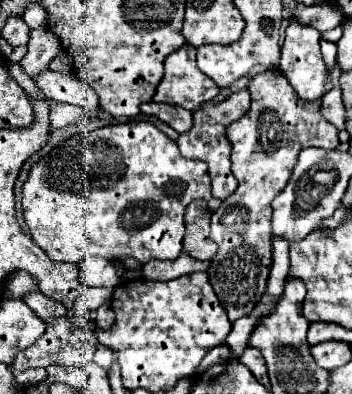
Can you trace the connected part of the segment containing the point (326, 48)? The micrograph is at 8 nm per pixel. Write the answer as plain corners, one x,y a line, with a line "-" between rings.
321,39
320,49
324,65
326,65
326,89
324,89
324,93
326,93
326,91
330,91
330,89
332,89
330,75
332,75
332,69
334,69
334,65
336,65
336,45
332,42

